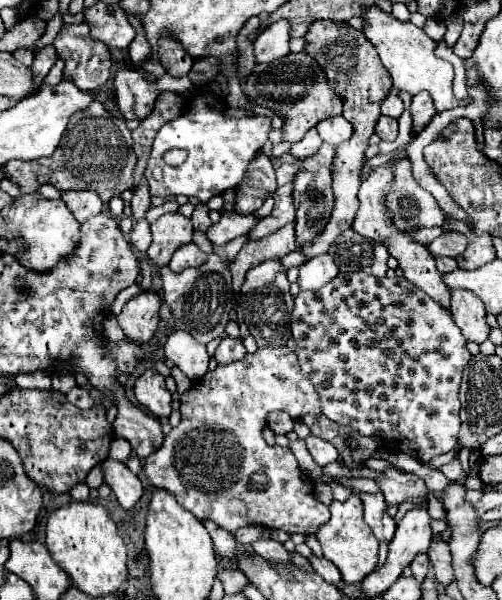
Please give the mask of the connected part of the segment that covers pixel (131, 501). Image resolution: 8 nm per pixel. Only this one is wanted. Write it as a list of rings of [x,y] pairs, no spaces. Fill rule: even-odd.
[[[111,458],[103,462],[103,476],[105,476],[105,482],[111,486],[111,490],[115,492],[121,508],[133,510],[143,496],[141,480],[123,462],[117,462]]]

